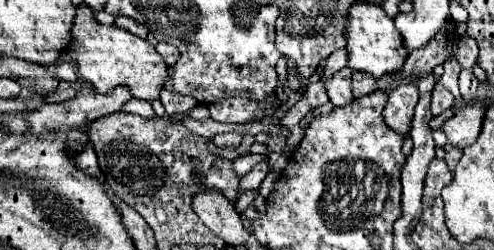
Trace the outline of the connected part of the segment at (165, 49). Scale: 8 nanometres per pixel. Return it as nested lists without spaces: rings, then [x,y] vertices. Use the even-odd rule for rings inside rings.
[[[160,42],[160,44],[156,46],[156,50],[158,50],[158,54],[160,54],[160,56],[166,60],[166,64],[168,64],[168,66],[174,66],[174,64],[176,64],[176,60],[180,58],[178,50],[176,50],[174,46],[170,46],[170,44]]]

